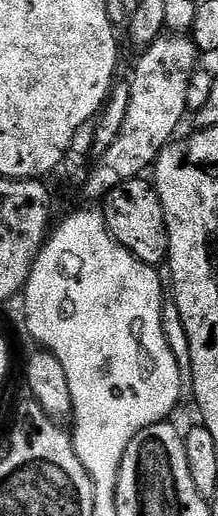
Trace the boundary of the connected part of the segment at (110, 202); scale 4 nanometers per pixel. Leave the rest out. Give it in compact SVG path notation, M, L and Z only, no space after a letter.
M149 179L129 180L116 186L104 197L106 229L114 235L117 244L123 244L137 260L145 264L162 266L170 254L170 238L166 228L166 214L162 208L158 189Z

